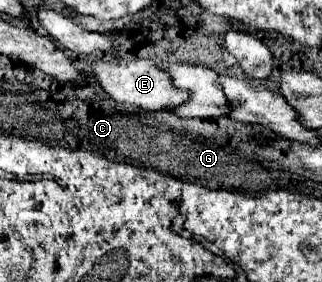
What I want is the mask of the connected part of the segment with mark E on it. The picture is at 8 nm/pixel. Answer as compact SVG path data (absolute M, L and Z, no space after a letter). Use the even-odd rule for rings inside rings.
M139 59L129 65L97 61L93 63L93 73L95 73L95 79L101 83L101 87L111 97L117 97L119 103L131 103L145 111L169 111L183 105L191 97L185 89L177 89L173 85L169 73L161 71L153 61L147 61L147 59Z

